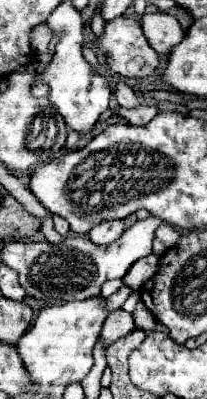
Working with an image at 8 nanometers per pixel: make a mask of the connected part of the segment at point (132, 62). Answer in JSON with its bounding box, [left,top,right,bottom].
[96,16,160,78]

